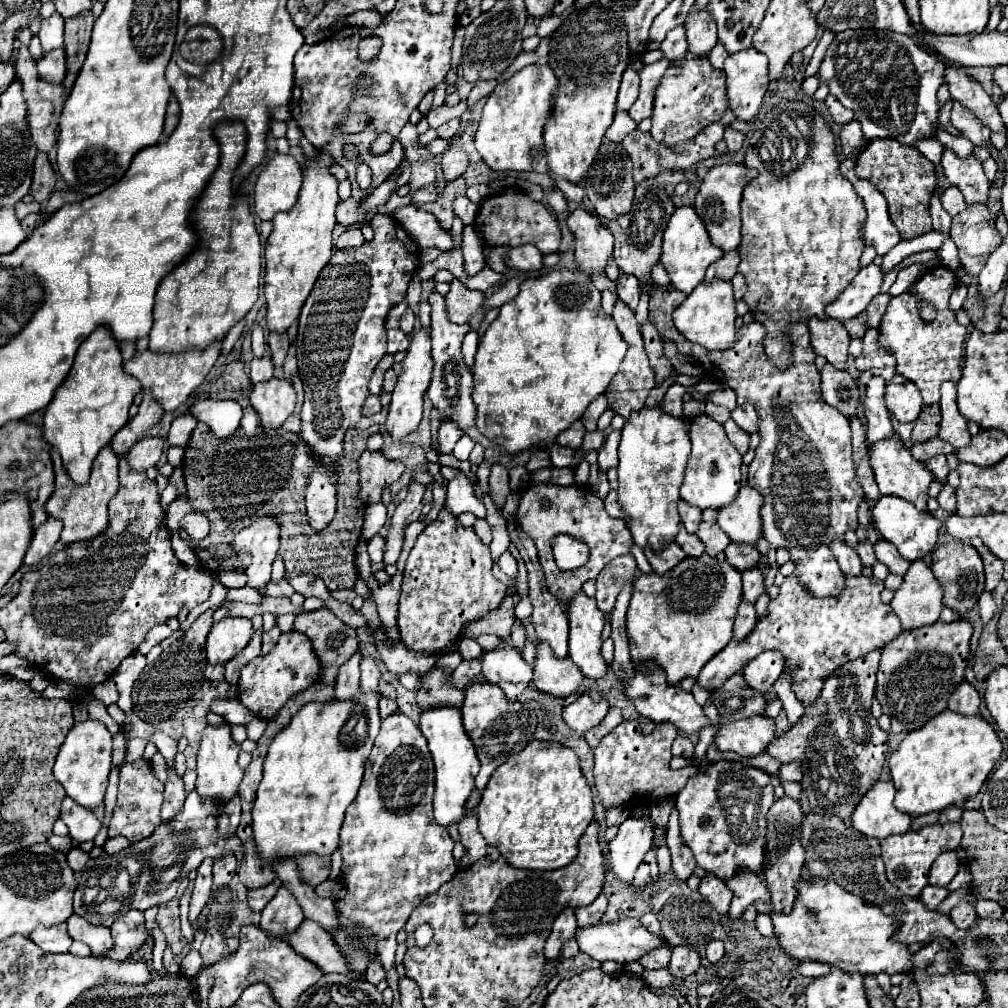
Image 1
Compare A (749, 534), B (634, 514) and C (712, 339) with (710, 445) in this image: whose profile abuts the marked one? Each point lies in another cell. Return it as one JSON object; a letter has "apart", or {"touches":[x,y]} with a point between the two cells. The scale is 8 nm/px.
{"A":{"touches":[733,499]},"B":{"touches":[686,461]},"C":"apart"}

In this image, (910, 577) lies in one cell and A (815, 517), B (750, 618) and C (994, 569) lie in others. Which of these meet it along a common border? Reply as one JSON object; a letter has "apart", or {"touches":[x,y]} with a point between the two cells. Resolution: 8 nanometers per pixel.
{"A":"apart","B":"apart","C":"apart"}

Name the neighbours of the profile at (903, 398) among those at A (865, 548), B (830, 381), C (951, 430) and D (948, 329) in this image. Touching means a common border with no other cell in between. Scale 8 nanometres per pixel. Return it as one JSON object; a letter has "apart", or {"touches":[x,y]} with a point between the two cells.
{"A":"apart","B":"apart","C":"apart","D":{"touches":[918,391]}}

